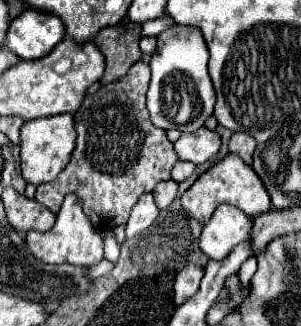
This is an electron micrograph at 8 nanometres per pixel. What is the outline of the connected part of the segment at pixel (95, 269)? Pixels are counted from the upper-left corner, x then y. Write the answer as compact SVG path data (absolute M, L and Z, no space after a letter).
M103 259L101 260L100 263L89 267L87 275L92 279L97 279L100 278L101 276L105 276L106 274L109 274L109 272L111 272L114 266L115 265L111 264L111 262Z

